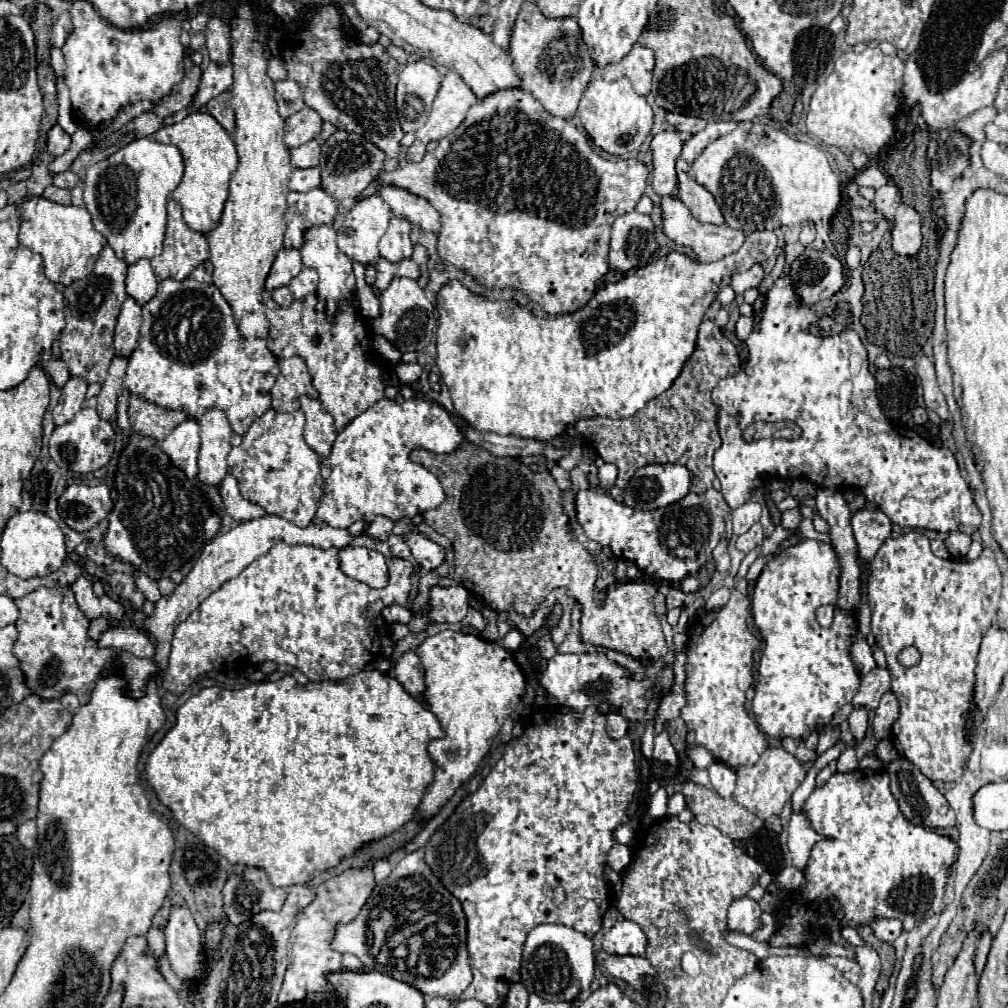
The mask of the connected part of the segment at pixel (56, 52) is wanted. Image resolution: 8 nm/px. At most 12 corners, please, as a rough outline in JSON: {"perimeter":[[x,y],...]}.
{"perimeter":[[51,48],[51,66],[59,78],[65,72],[65,60],[59,48]]}

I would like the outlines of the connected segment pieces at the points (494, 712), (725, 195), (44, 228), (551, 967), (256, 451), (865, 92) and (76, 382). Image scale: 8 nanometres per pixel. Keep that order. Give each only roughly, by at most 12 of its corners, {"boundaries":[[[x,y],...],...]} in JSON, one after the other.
{"boundaries":[[[437,632],[419,644],[429,820],[477,770],[526,679],[507,648]],[[739,122],[691,174],[745,234],[829,224],[823,148]],[[21,200],[21,246],[53,284],[93,272],[107,240],[83,206]],[[561,924],[529,932],[521,982],[549,1002],[591,986],[593,944]],[[267,410],[227,456],[245,500],[301,528],[323,494],[301,410]],[[845,52],[817,86],[807,128],[851,154],[894,136],[903,62]],[[71,376],[53,408],[55,426],[83,408],[87,384]]]}

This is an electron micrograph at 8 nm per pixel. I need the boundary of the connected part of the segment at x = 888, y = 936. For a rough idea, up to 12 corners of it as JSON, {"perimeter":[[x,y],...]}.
{"perimeter":[[878,919],[871,924],[875,936],[893,942],[903,932],[899,919]]}

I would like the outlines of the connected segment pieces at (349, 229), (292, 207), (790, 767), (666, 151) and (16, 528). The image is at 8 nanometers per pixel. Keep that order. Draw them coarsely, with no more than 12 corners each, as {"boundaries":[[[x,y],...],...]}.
{"boundaries":[[[381,196],[359,200],[337,232],[353,262],[377,264],[391,220]],[[321,188],[289,192],[283,248],[301,250],[305,232],[331,226],[335,200]],[[767,748],[737,770],[737,804],[765,820],[781,814],[805,768]],[[675,130],[653,136],[653,178],[657,194],[677,190],[675,160],[681,138]],[[17,512],[1,532],[1,566],[47,576],[65,560],[59,524]]]}

